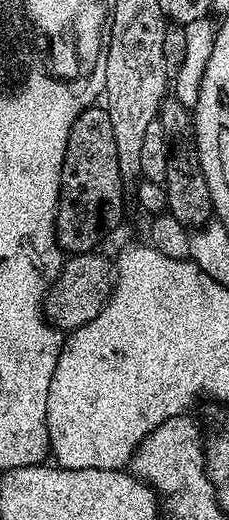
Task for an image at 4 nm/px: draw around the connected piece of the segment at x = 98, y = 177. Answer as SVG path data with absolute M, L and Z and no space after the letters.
M99 104L82 109L70 139L60 172L60 198L56 208L56 238L65 254L91 253L96 245L124 217L126 183L118 167L118 147L114 147L114 130L107 108Z

